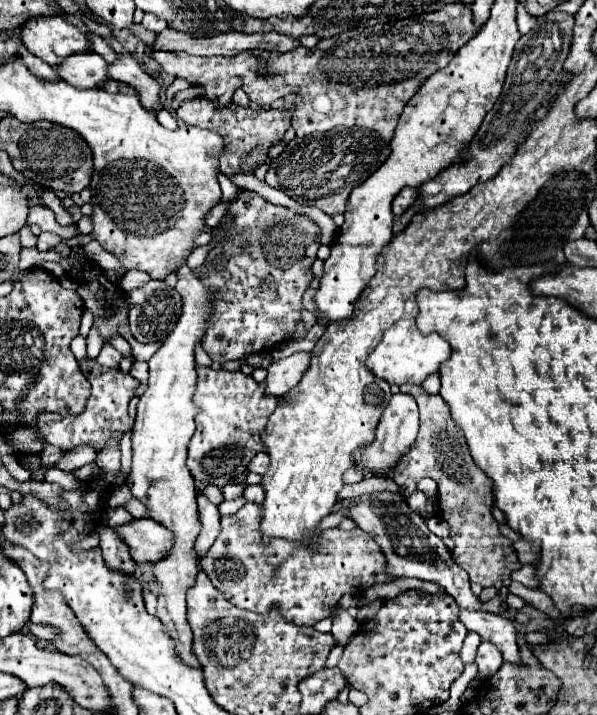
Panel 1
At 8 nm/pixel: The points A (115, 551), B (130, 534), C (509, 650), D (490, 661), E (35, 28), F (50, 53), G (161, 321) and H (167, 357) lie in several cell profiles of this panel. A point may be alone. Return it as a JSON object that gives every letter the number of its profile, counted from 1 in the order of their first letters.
{"A":1,"B":2,"C":3,"D":4,"E":5,"F":5,"G":6,"H":7}

